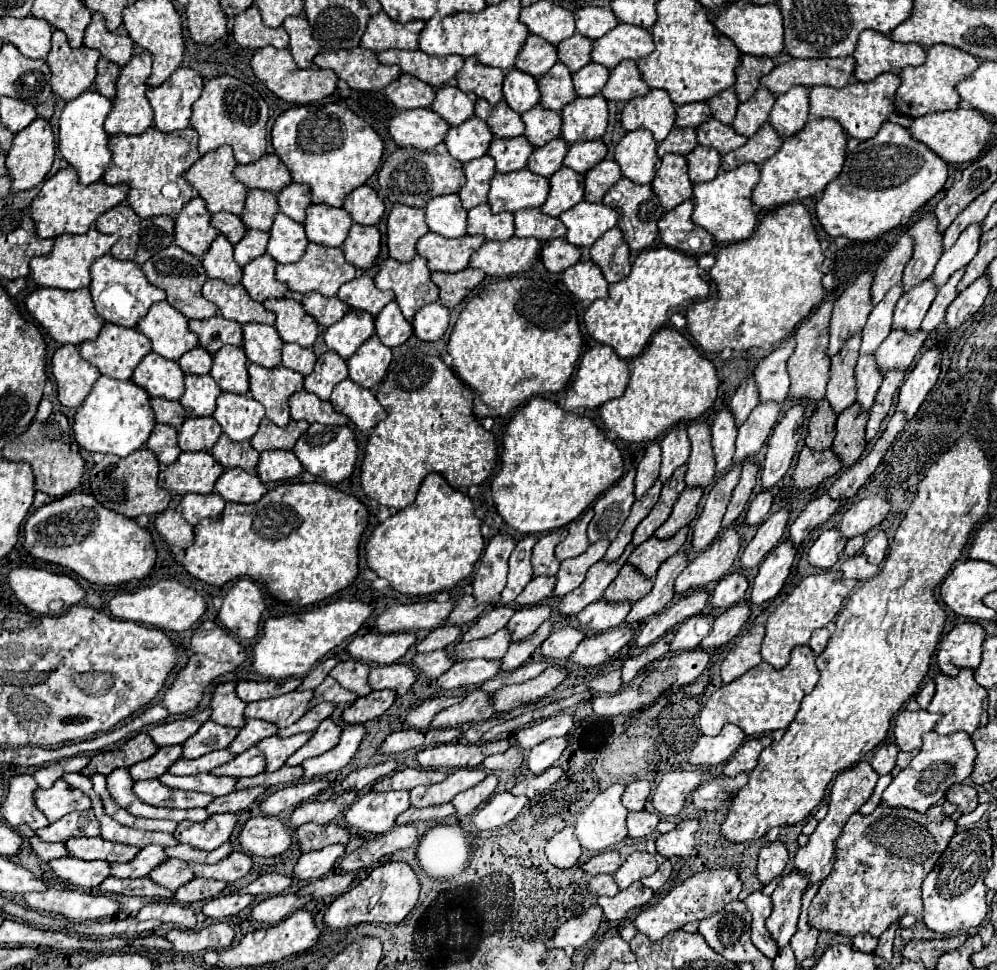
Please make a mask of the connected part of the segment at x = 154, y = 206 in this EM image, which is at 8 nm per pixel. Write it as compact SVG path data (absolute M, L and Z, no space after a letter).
M152 126L140 136L116 134L110 138L110 150L112 164L104 172L104 182L130 184L130 194L126 200L140 218L152 218L160 214L176 216L186 202L198 196L198 192L184 180L184 172L200 158L198 132L194 128L174 130L166 134Z

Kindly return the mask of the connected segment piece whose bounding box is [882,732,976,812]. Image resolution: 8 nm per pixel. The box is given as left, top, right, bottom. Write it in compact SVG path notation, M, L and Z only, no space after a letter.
M928 732L922 736L924 744L922 744L920 752L916 754L916 758L904 770L900 770L900 774L884 790L884 794L882 794L884 804L906 806L906 808L914 808L918 812L926 812L940 798L944 798L944 794L950 786L960 784L970 776L974 758L976 758L976 750L974 750L970 736L964 732L954 732L948 736L954 736L954 738L944 738L936 732Z

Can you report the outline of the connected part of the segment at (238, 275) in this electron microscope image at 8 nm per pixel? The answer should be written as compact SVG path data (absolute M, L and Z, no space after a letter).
M222 234L212 242L202 262L210 278L220 278L228 284L238 284L242 280L242 268L234 260L234 246Z

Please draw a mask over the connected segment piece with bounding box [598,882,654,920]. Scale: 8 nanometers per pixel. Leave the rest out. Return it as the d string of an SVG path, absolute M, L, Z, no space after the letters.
M634 882L630 888L620 890L616 896L608 898L602 896L598 900L598 906L602 906L608 920L622 920L630 910L638 910L648 904L648 900L654 896L654 892L640 882Z

